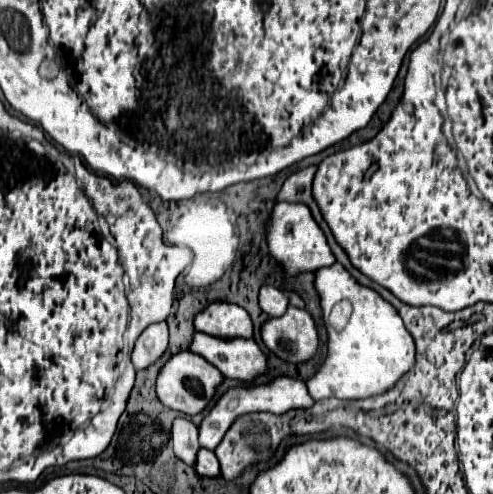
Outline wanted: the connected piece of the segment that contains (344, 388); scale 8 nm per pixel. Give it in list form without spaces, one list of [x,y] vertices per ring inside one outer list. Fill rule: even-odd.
[[[341,263],[315,271],[315,289],[321,299],[323,320],[327,327],[327,357],[305,385],[309,395],[319,401],[325,397],[363,399],[391,389],[397,379],[415,363],[415,345],[405,329],[399,313],[377,291],[359,285]],[[341,302],[350,302],[352,313],[347,327],[337,330],[329,321],[332,309]]]

